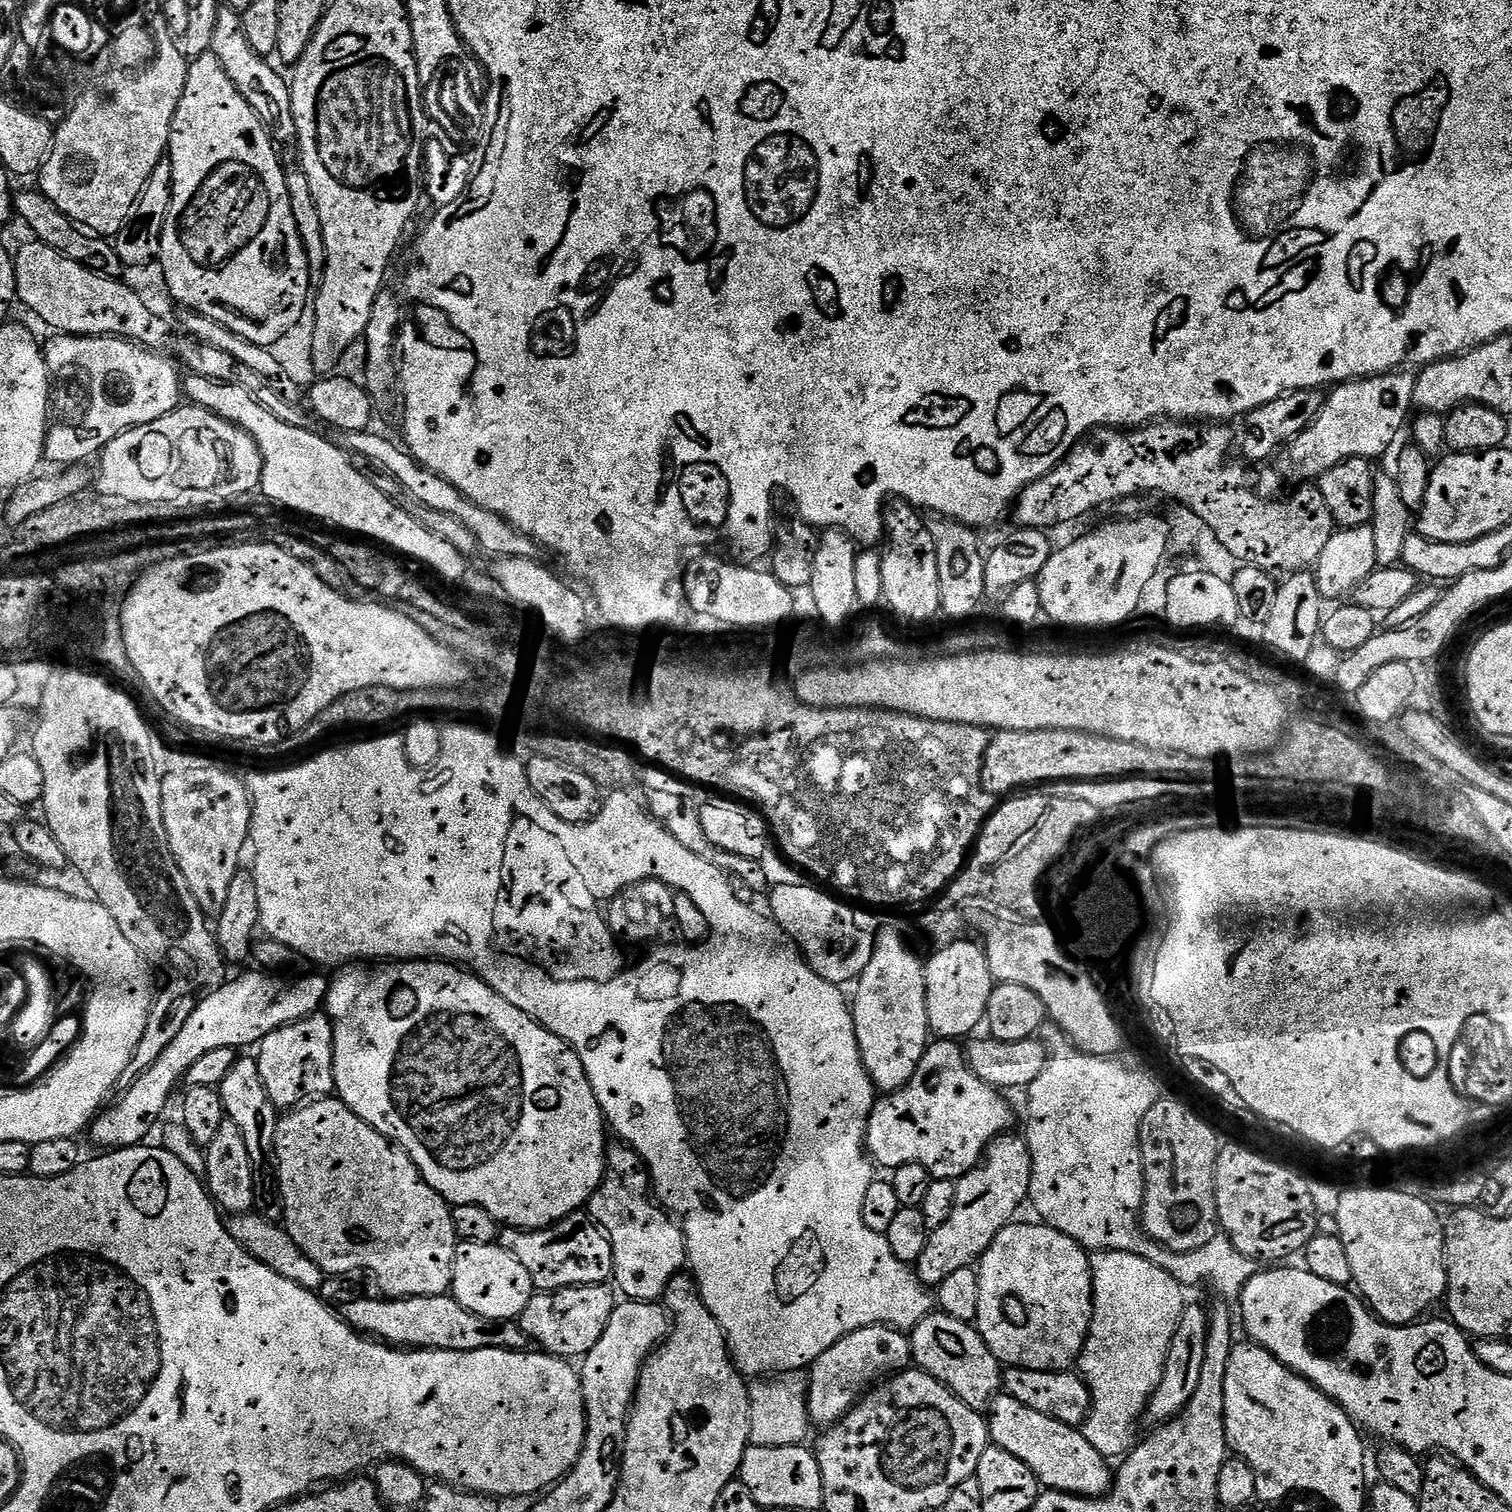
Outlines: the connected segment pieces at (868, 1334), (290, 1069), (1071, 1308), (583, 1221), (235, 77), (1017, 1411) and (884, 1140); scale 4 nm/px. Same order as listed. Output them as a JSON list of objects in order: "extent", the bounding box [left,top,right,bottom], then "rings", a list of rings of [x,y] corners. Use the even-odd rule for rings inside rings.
[{"extent":[808,1324,912,1426],"rings":[[[875,1324],[844,1336],[837,1344],[830,1346],[822,1358],[812,1363],[808,1382],[808,1414],[813,1425],[831,1426],[844,1417],[849,1410],[879,1381],[889,1374],[895,1374],[912,1360],[912,1346],[909,1337],[899,1328],[889,1328],[887,1324]]]},{"extent":[254,1014,335,1110],"rings":[[[317,1014],[282,1026],[260,1041],[260,1053],[255,1053],[254,1059],[258,1074],[262,1074],[262,1086],[266,1086],[266,1094],[270,1094],[277,1109],[291,1110],[313,1098],[328,1098],[335,1093],[335,1033],[331,1016]]]},{"extent":[974,1222,1092,1372],"rings":[[[1013,1222],[994,1238],[978,1261],[978,1314],[974,1324],[1001,1365],[1062,1372],[1080,1359],[1092,1325],[1092,1261],[1076,1241],[1043,1222]]]},{"extent":[498,1210,613,1292],"rings":[[[584,1210],[571,1212],[565,1220],[546,1228],[505,1227],[498,1243],[526,1266],[533,1289],[541,1292],[558,1292],[579,1284],[608,1284],[613,1279],[612,1244],[603,1228]]]},{"extent":[210,7,293,127],"rings":[[[221,7],[210,50],[216,55],[218,62],[222,62],[222,68],[226,70],[226,74],[230,74],[230,80],[238,86],[238,92],[246,98],[246,102],[250,102],[251,108],[265,123],[279,122],[280,125],[288,127],[293,125],[292,90],[289,81],[285,77],[283,80],[276,73],[275,66],[268,64],[272,62],[259,56],[254,46],[250,46],[250,38],[246,36],[241,13],[235,8]]]},{"extent":[986,1394,1114,1498],"rings":[[[1007,1394],[997,1395],[991,1408],[992,1413],[986,1416],[991,1443],[1026,1462],[1045,1489],[1089,1498],[1103,1497],[1111,1489],[1114,1472],[1111,1467],[1108,1469],[1109,1461],[1090,1444],[1079,1427],[1046,1418],[1046,1414],[1022,1406],[1018,1398]]]},{"extent":[867,1039,1012,1181],"rings":[[[937,1039],[929,1043],[910,1082],[895,1092],[881,1095],[873,1103],[868,1119],[867,1151],[879,1167],[881,1164],[887,1170],[895,1170],[903,1164],[921,1164],[926,1166],[933,1180],[957,1181],[980,1163],[995,1136],[1003,1136],[1011,1129],[1008,1127],[1012,1124],[1012,1108],[1000,1096],[1003,1095],[997,1089],[974,1074],[965,1049],[957,1041]]]}]

